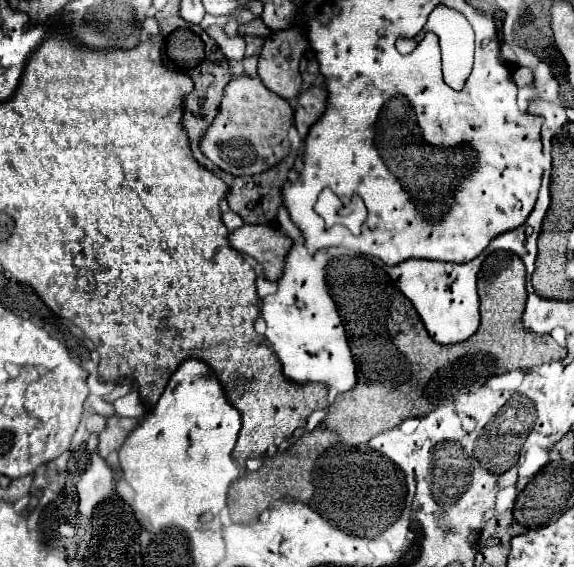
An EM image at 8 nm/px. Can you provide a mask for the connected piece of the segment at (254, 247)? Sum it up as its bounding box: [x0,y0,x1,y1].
[230,225,292,281]

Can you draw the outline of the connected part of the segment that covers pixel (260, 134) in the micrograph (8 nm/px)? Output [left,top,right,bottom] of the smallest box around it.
[202,77,294,175]

